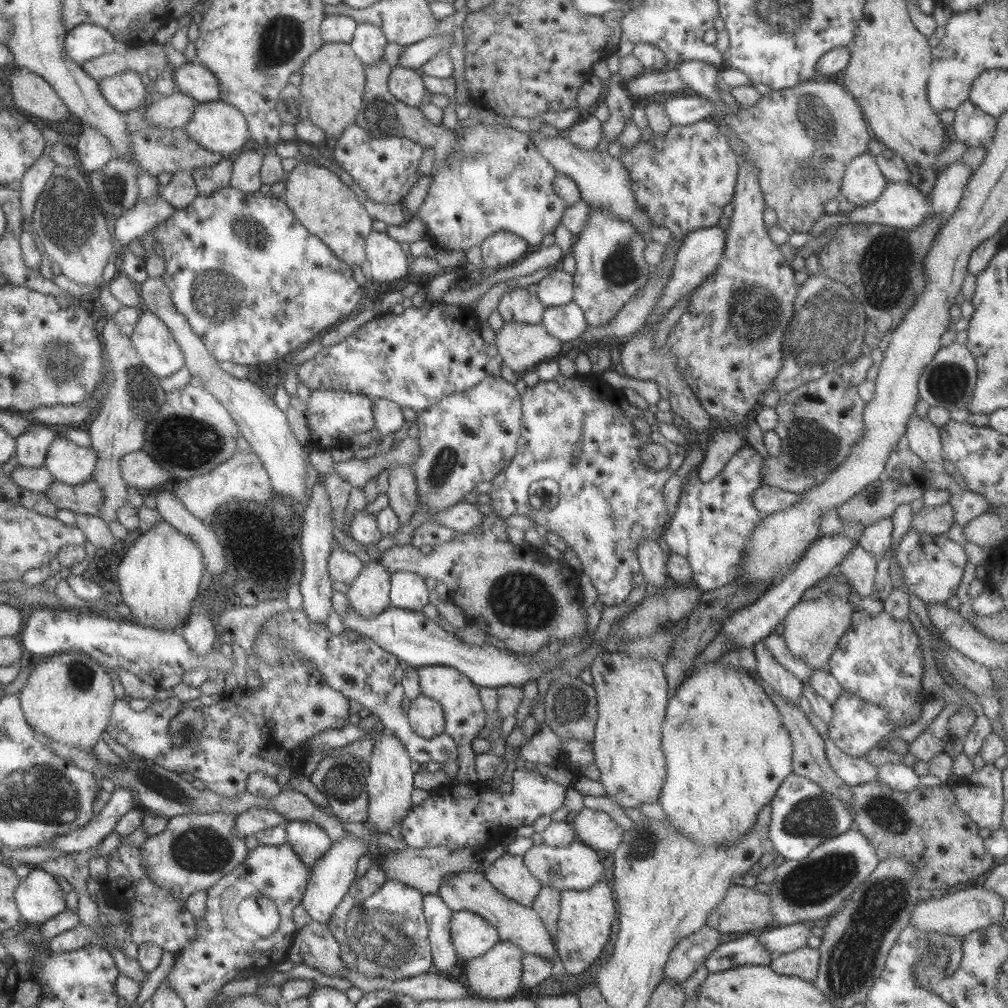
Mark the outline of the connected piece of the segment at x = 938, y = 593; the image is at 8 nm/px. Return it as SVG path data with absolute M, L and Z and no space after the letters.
M910 528L898 544L896 558L902 570L902 584L899 588L913 594L926 605L946 603L951 596L956 596L964 568L968 559L964 547L954 542L946 534L926 534Z

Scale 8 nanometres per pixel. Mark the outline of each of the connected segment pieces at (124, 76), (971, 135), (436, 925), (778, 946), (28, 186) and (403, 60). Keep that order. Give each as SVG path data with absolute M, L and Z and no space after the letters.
M133 70L106 77L98 81L98 88L108 104L120 113L136 110L144 104L148 86L142 83L140 76Z
M966 100L956 108L956 118L951 124L956 140L972 148L988 148L996 135L997 119Z
M424 894L423 913L429 928L434 971L448 973L458 964L451 937L453 910L436 894Z
M804 921L793 925L773 926L757 932L758 940L775 959L782 954L794 952L797 948L807 946L807 938L812 935L811 929L816 922Z
M43 154L31 168L28 168L26 175L24 175L20 188L20 197L21 207L26 221L31 219L40 194L44 191L48 179L52 177L56 166L56 162L50 156Z
M432 34L420 42L402 46L402 52L398 58L398 66L404 68L420 69L433 56L436 56L441 50L447 50L451 47L452 36L443 36L443 34Z

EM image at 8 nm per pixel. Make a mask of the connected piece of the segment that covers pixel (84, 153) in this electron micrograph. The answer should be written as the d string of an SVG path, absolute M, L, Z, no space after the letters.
M84 126L80 138L78 138L78 161L81 162L84 172L90 174L94 170L102 169L113 157L112 144L108 142L102 132L98 132L90 126Z

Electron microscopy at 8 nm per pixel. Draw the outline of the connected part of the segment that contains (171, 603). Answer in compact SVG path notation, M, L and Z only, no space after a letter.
M161 520L133 542L118 567L122 602L132 613L129 621L136 621L136 625L156 631L182 630L195 606L195 600L200 596L206 570L201 548L190 537L180 534L171 524Z

